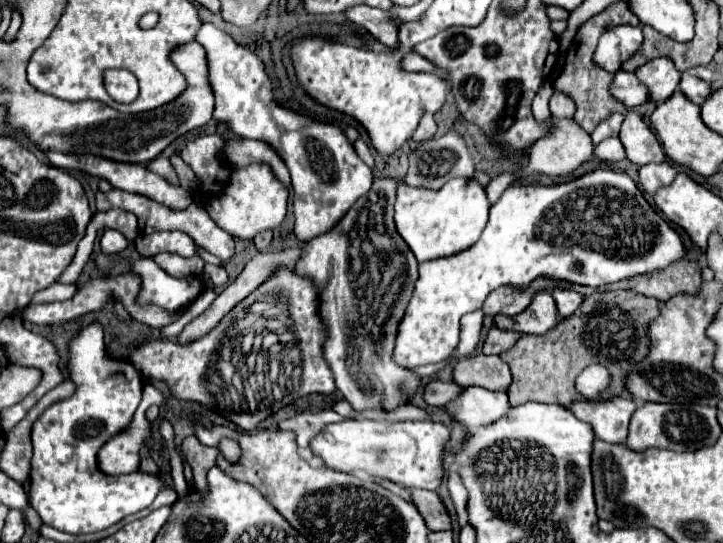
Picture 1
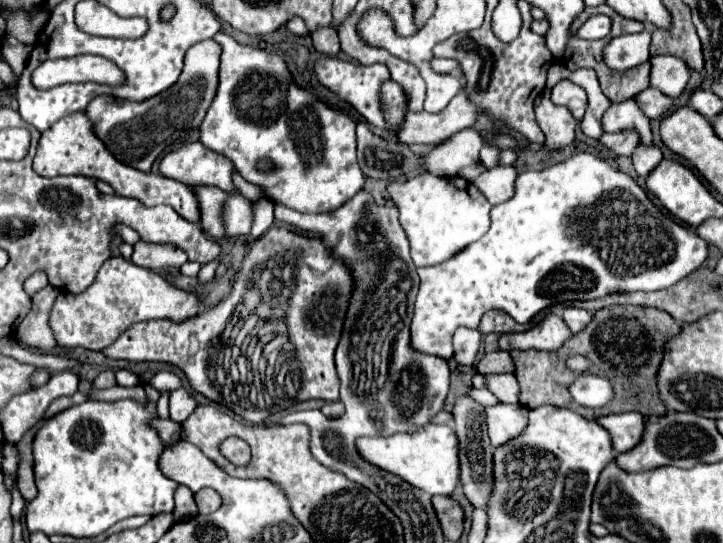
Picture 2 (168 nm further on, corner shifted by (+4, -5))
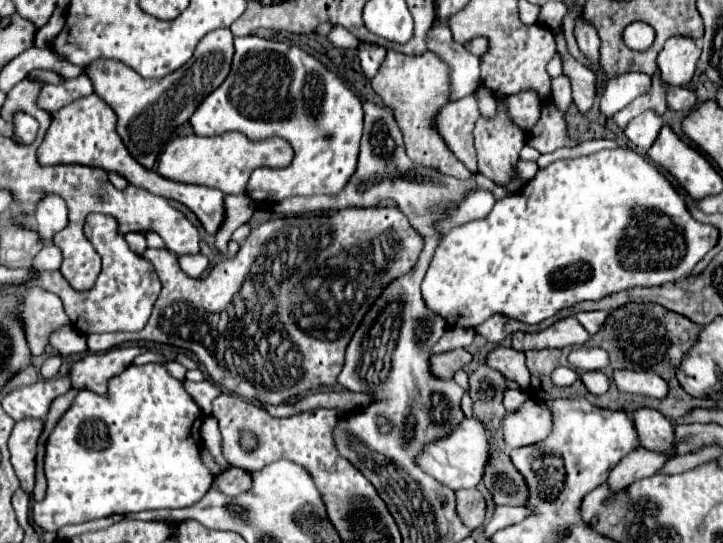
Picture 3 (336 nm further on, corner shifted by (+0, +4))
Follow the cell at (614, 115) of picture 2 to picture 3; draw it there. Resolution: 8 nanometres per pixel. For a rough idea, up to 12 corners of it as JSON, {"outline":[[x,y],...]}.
{"outline":[[650,75],[608,79],[600,111],[612,117],[650,89]]}

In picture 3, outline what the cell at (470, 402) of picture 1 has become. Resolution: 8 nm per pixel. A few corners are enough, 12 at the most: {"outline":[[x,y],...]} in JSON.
{"outline":[[528,399],[502,423],[510,447],[548,439],[552,413]]}

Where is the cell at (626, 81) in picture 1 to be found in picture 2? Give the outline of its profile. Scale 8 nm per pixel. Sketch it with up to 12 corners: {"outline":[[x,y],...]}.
{"outline":[[646,88],[634,100],[648,118],[660,118],[672,108],[672,98]]}

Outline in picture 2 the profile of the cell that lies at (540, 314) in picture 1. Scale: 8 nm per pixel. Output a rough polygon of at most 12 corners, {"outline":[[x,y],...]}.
{"outline":[[556,314],[502,334],[502,350],[558,350],[572,332]]}

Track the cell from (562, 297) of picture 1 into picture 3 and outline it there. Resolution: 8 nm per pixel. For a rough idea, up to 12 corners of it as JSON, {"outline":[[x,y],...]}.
{"outline":[[608,311],[578,313],[576,319],[588,333],[600,331]]}

